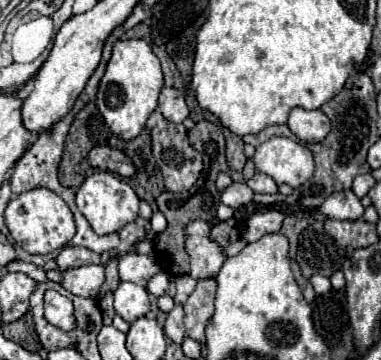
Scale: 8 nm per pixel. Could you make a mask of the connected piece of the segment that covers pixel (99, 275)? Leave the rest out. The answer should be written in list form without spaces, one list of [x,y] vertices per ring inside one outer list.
[[[90,264],[90,266],[80,266],[80,268],[72,268],[66,272],[60,272],[62,276],[62,286],[82,298],[94,298],[100,290],[100,286],[104,284],[104,264]]]

